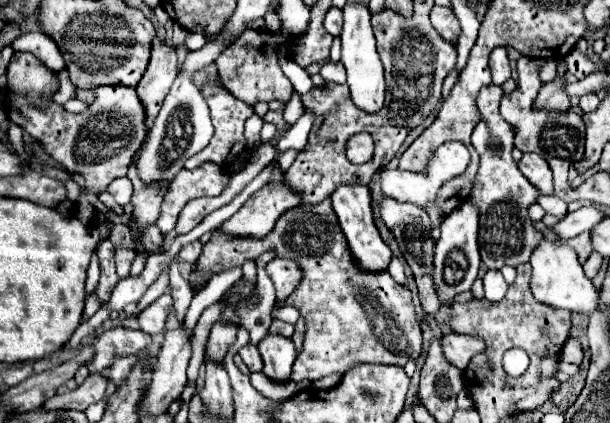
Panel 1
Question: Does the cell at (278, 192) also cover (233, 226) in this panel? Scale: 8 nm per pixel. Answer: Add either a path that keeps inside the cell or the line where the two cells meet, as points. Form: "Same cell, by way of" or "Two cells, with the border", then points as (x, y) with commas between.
Same cell, by way of (256, 214)

